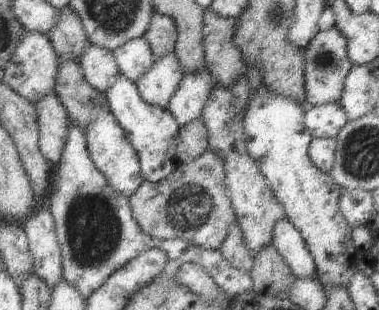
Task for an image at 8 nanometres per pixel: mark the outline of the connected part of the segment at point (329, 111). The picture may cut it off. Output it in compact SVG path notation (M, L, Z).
M339 103L311 107L304 115L306 132L313 139L335 139L348 121Z

